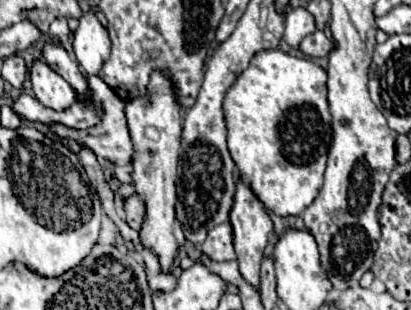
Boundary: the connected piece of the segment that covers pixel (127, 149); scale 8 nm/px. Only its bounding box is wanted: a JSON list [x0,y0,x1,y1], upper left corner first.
[50,76,134,166]

